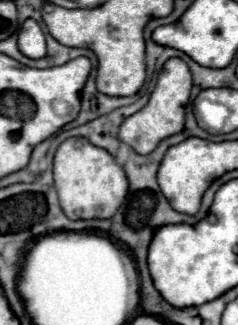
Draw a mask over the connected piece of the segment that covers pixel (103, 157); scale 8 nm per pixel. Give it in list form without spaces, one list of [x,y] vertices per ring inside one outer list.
[[[86,138],[64,140],[54,156],[54,184],[62,212],[72,220],[112,218],[128,192],[124,170],[114,162],[112,154],[96,148]]]

